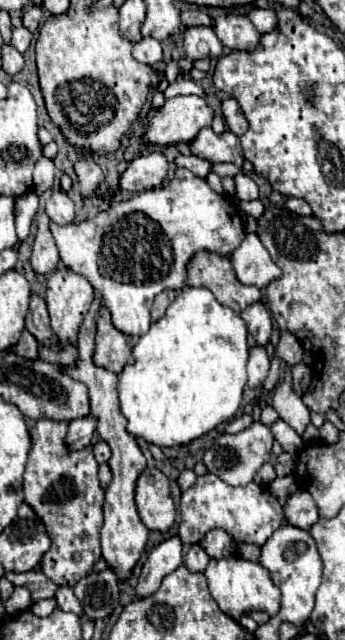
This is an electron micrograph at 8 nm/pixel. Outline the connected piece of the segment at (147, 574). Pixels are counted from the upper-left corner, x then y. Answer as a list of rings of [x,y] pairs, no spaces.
[[[178,536],[166,538],[158,546],[154,546],[138,576],[136,598],[152,596],[160,588],[160,580],[166,574],[174,572],[180,564],[182,564],[182,542]]]

